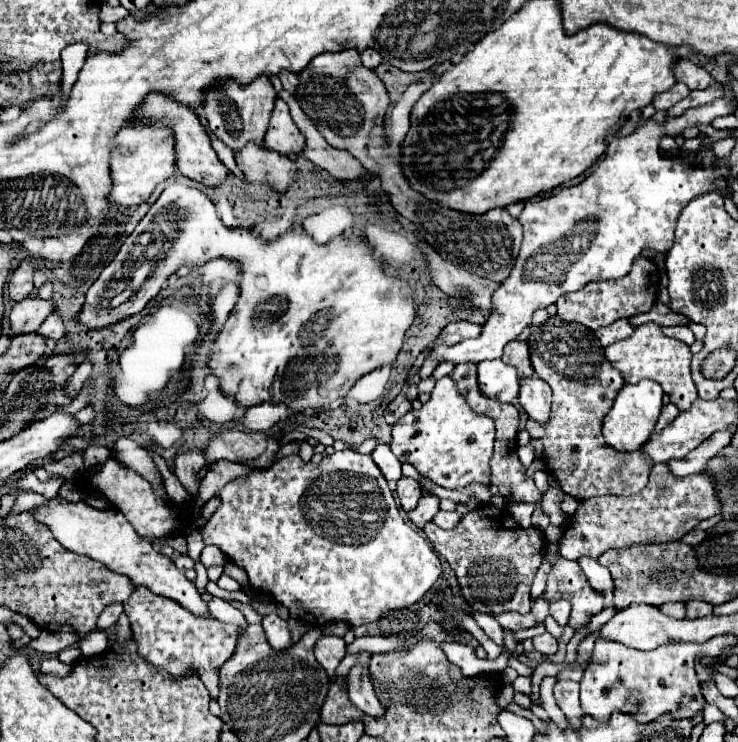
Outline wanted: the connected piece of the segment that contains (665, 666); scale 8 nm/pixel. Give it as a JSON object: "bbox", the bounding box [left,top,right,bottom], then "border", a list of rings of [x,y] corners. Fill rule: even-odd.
{"bbox":[581,638,715,722],"border":[[[597,638],[591,664],[587,666],[581,678],[581,708],[585,714],[593,716],[599,722],[607,722],[613,712],[645,714],[645,722],[653,722],[665,712],[669,712],[675,720],[695,718],[705,706],[705,698],[701,694],[701,686],[695,674],[695,660],[699,656],[715,656],[715,638],[705,644],[691,644],[691,642],[689,644],[667,644],[667,646],[655,648],[653,652],[641,652],[641,650],[627,648],[613,640]]]}

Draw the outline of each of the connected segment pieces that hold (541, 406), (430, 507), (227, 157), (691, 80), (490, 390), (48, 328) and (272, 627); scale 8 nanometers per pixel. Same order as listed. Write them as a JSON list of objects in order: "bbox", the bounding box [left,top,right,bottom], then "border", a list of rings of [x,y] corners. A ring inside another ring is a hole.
[{"bbox":[519,378,551,424],"border":[[[525,378],[521,380],[519,404],[527,412],[527,416],[539,424],[547,424],[551,416],[551,392],[545,382],[539,378]]]},{"bbox":[409,496,439,528],"border":[[[421,496],[417,508],[409,512],[409,520],[417,528],[423,528],[427,522],[433,520],[433,516],[437,514],[437,510],[439,510],[439,498],[437,496]]]},{"bbox":[201,119,243,178],"border":[[[206,119],[201,120],[202,126],[205,128],[207,133],[209,134],[209,137],[211,138],[211,144],[213,146],[213,149],[217,153],[219,159],[223,164],[229,169],[229,171],[239,178],[243,177],[243,172],[238,168],[234,153],[233,151],[228,147],[223,144],[219,138],[217,138],[209,129],[209,125]]]},{"bbox":[673,64,711,90],"border":[[[675,64],[673,74],[677,82],[687,84],[691,90],[707,88],[711,84],[711,76],[697,64]]]},{"bbox":[477,360,519,404],"border":[[[485,360],[477,366],[479,390],[487,398],[497,398],[503,404],[511,404],[519,392],[517,370],[503,364],[503,360]]]},{"bbox":[37,312,65,340],"border":[[[57,312],[49,314],[49,316],[45,318],[45,322],[39,326],[37,334],[45,336],[45,338],[53,338],[53,340],[59,340],[59,338],[63,338],[63,334],[65,334],[65,328],[63,328],[63,324],[61,324],[61,316],[59,316]]]},{"bbox":[263,614,293,650],"border":[[[267,614],[263,618],[263,628],[265,628],[265,634],[267,634],[269,644],[275,650],[283,650],[283,648],[289,648],[293,644],[287,622],[281,620],[277,614]]]}]

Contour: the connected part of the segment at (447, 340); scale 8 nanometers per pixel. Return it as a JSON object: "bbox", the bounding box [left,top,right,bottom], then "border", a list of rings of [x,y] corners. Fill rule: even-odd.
{"bbox":[437,322,481,344],"border":[[[453,322],[449,326],[443,328],[443,332],[437,336],[439,344],[459,344],[461,340],[467,338],[477,338],[481,334],[481,326],[479,324],[471,324],[471,322]]]}

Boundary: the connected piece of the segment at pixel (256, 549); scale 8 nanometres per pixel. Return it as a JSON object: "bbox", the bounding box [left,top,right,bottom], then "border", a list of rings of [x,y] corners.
{"bbox":[201,450,441,626],"border":[[[343,450],[343,452],[335,452],[331,456],[325,456],[317,464],[303,462],[299,456],[285,456],[267,470],[253,470],[247,476],[239,476],[239,478],[227,482],[215,496],[221,500],[221,504],[219,504],[217,512],[213,514],[213,518],[201,528],[203,542],[221,548],[221,552],[225,552],[233,564],[237,564],[239,568],[243,568],[247,572],[249,582],[257,592],[269,594],[273,600],[277,600],[279,604],[283,604],[289,610],[291,618],[303,620],[311,626],[323,626],[327,622],[335,622],[335,620],[349,622],[351,626],[369,624],[389,610],[413,606],[437,582],[437,578],[441,574],[441,562],[439,562],[437,552],[431,548],[431,544],[421,534],[417,534],[403,520],[403,516],[399,514],[399,508],[397,508],[397,502],[387,486],[387,480],[371,456],[363,456],[353,450]]]}

